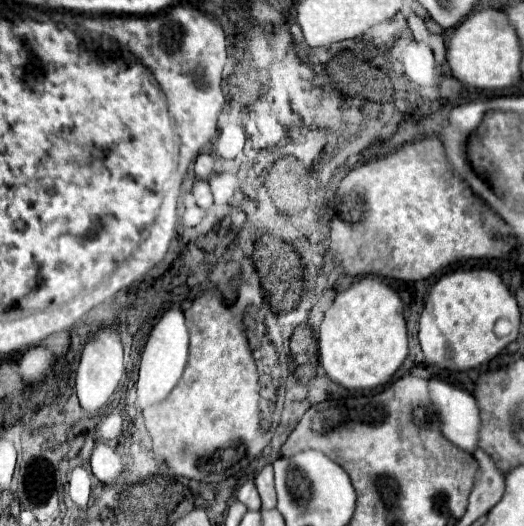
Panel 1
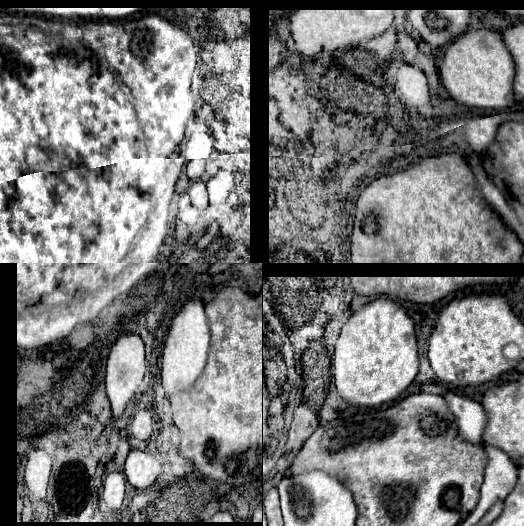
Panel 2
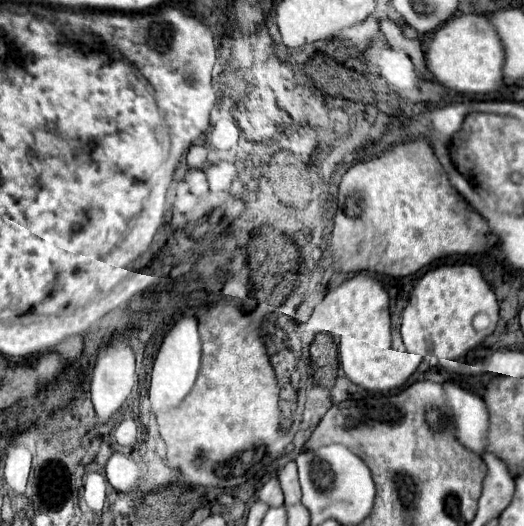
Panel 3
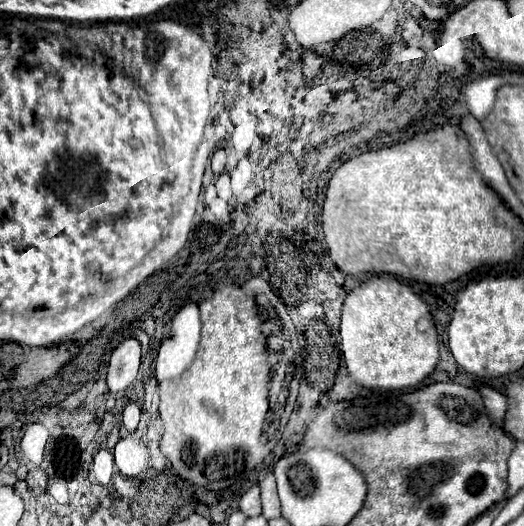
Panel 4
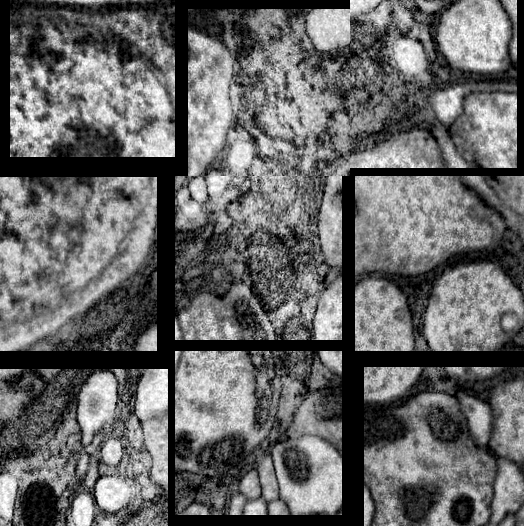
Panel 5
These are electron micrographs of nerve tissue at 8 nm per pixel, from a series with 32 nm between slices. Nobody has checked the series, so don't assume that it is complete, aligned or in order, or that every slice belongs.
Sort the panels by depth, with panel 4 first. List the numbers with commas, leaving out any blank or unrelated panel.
4, 5, 2, 3, 1

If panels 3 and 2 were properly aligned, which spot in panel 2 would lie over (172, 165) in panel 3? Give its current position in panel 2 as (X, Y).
(174, 176)

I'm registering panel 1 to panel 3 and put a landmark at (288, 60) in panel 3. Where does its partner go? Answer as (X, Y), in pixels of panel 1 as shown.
(310, 60)

